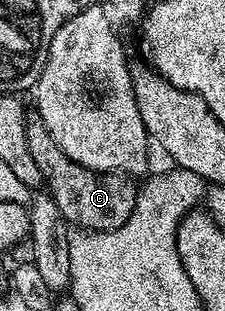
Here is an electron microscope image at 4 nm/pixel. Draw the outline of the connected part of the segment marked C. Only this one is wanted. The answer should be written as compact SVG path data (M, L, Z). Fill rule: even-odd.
M37 119L27 122L27 145L29 155L37 163L42 184L57 203L64 221L83 231L106 231L121 228L129 215L133 215L137 185L131 182L134 180L130 176L122 172L95 173L92 169L81 167L81 163L69 159L69 155L53 143L49 131L45 131Z

